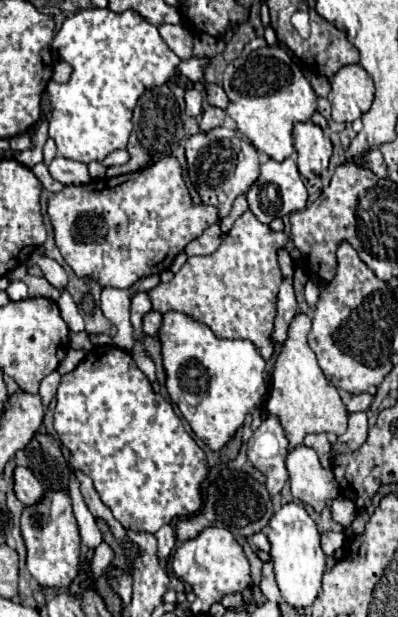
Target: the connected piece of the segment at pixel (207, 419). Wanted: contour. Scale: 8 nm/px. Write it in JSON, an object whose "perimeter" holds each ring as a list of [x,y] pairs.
{"perimeter":[[[168,312],[160,328],[166,388],[178,404],[194,434],[210,448],[220,450],[244,424],[248,412],[260,407],[269,385],[264,380],[266,362],[248,340],[220,340],[212,330],[190,316]]]}

